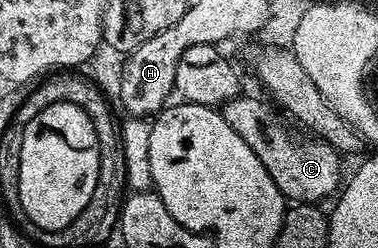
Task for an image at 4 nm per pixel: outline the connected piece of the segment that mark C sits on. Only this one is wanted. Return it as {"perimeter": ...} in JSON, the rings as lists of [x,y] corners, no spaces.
{"perimeter":[[[247,93],[223,104],[221,114],[229,129],[233,129],[233,133],[257,153],[261,165],[265,165],[265,173],[273,177],[273,185],[277,185],[284,200],[319,205],[324,202],[322,199],[330,200],[340,190],[345,179],[344,160],[324,139],[302,139],[294,135],[261,100]]]}

